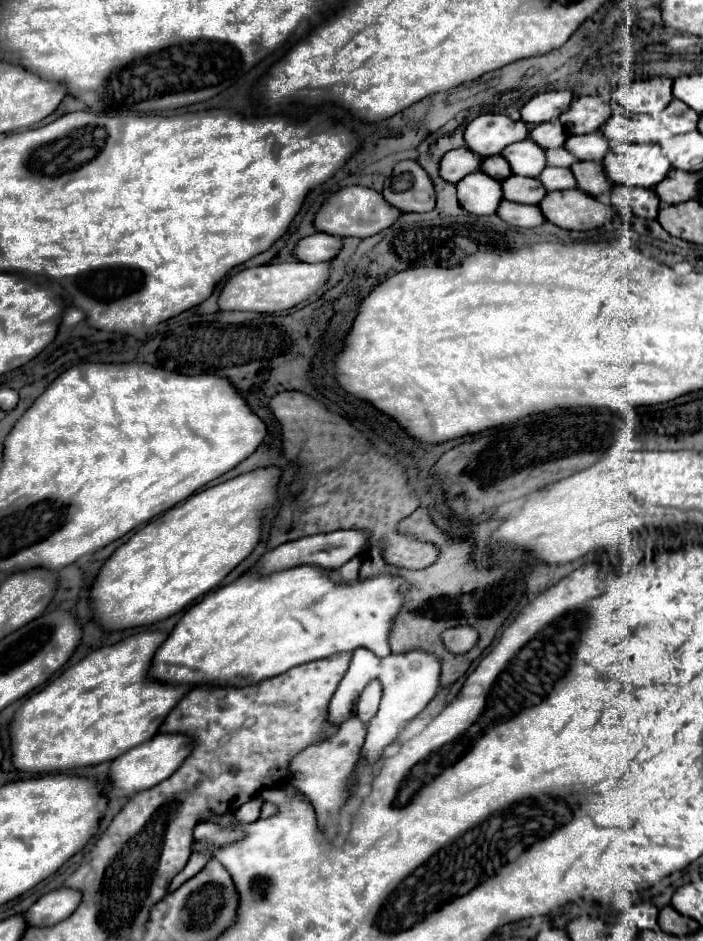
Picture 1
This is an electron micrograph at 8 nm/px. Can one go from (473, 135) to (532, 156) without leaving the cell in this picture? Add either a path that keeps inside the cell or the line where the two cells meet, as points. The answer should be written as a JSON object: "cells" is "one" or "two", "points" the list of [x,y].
{"cells":"two","points":[[500,155],[502,149],[509,147],[511,144],[514,144],[515,142],[521,142],[521,140],[526,140],[529,137]]}

